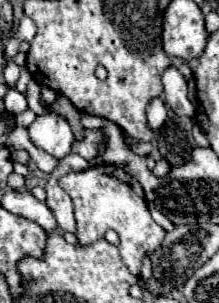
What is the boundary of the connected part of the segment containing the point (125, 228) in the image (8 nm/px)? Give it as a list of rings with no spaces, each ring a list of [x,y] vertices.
[[[91,166],[83,172],[65,174],[58,181],[59,186],[71,196],[75,206],[77,224],[77,244],[89,246],[103,238],[103,234],[113,228],[121,238],[121,258],[127,268],[139,276],[143,258],[151,256],[163,242],[165,230],[155,224],[145,202],[145,192],[139,182],[117,166]]]

